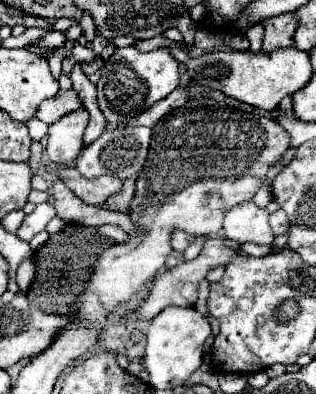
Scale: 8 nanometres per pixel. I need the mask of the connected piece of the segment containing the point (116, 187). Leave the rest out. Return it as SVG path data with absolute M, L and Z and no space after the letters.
M46 165L46 171L54 173L60 181L66 183L68 189L72 189L84 203L88 205L100 205L104 203L110 195L118 193L122 187L122 179L104 175L96 179L86 179L82 177L76 167L58 167L58 165Z

